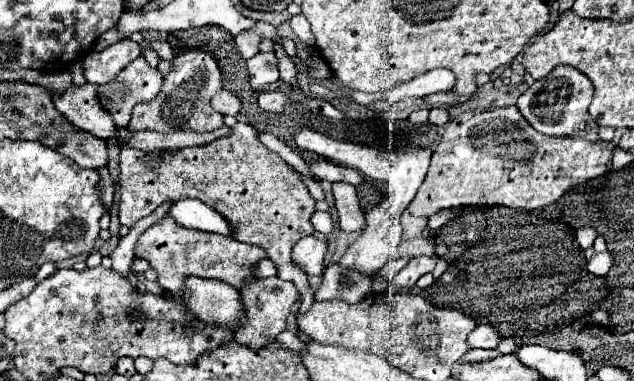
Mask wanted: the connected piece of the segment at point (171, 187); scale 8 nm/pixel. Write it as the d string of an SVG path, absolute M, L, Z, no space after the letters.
M238 122L228 136L204 146L184 148L176 158L168 158L168 162L156 170L144 170L142 158L144 152L128 146L120 152L120 224L132 228L166 200L196 198L228 218L234 240L256 244L266 250L268 258L278 268L278 276L294 282L302 294L300 312L312 306L314 292L304 270L290 260L290 252L300 238L314 232L310 216L316 212L316 200L294 168L260 142L258 130Z

